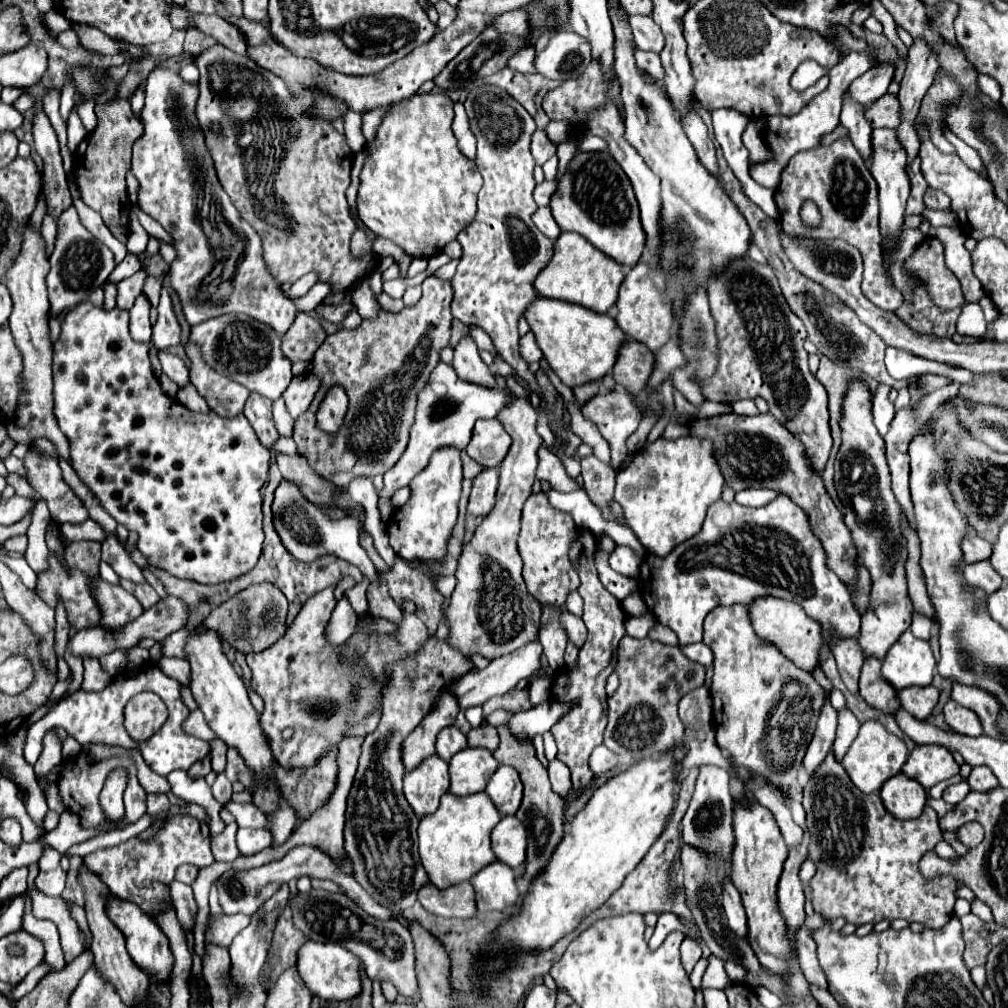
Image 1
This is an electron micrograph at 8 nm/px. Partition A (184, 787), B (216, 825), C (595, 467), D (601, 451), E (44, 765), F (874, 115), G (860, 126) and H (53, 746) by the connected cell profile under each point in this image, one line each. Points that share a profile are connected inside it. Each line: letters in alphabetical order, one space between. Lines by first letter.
A B
C
D
E H
F
G

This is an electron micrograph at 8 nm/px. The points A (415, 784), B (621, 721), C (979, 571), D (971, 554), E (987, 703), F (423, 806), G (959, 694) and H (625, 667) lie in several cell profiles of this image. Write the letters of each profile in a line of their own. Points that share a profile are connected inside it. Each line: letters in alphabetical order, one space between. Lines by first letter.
A F
B H
C
D
E G

